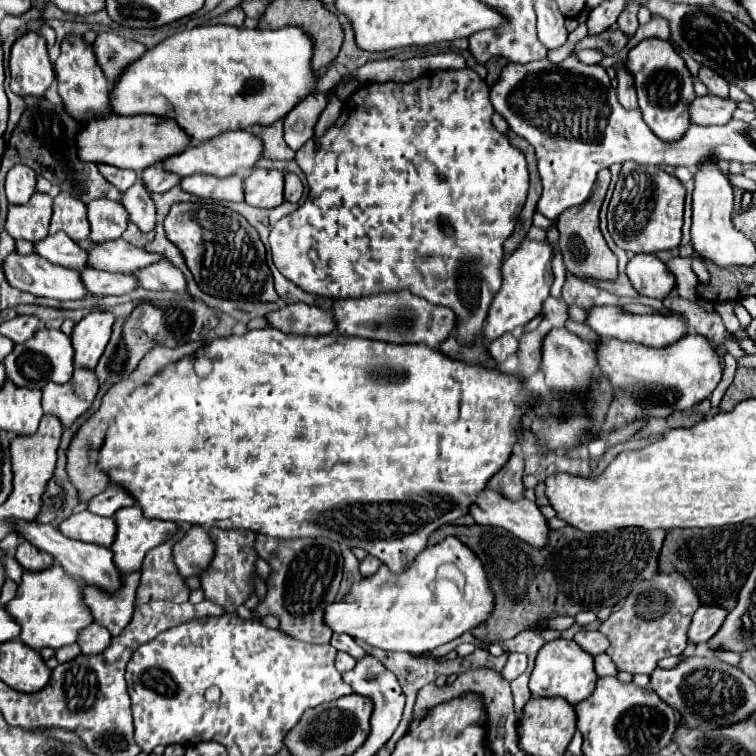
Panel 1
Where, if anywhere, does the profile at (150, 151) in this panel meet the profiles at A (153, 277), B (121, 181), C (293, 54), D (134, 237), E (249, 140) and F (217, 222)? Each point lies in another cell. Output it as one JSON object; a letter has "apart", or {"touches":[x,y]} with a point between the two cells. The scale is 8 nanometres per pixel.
{"A":"apart","B":{"touches":[119,167]},"C":{"touches":[161,117]},"D":"apart","E":{"touches":[177,152]},"F":"apart"}

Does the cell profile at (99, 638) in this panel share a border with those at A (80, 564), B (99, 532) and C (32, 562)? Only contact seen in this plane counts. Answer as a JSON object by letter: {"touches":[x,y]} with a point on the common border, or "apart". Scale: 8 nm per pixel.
{"A":"apart","B":"apart","C":"apart"}

